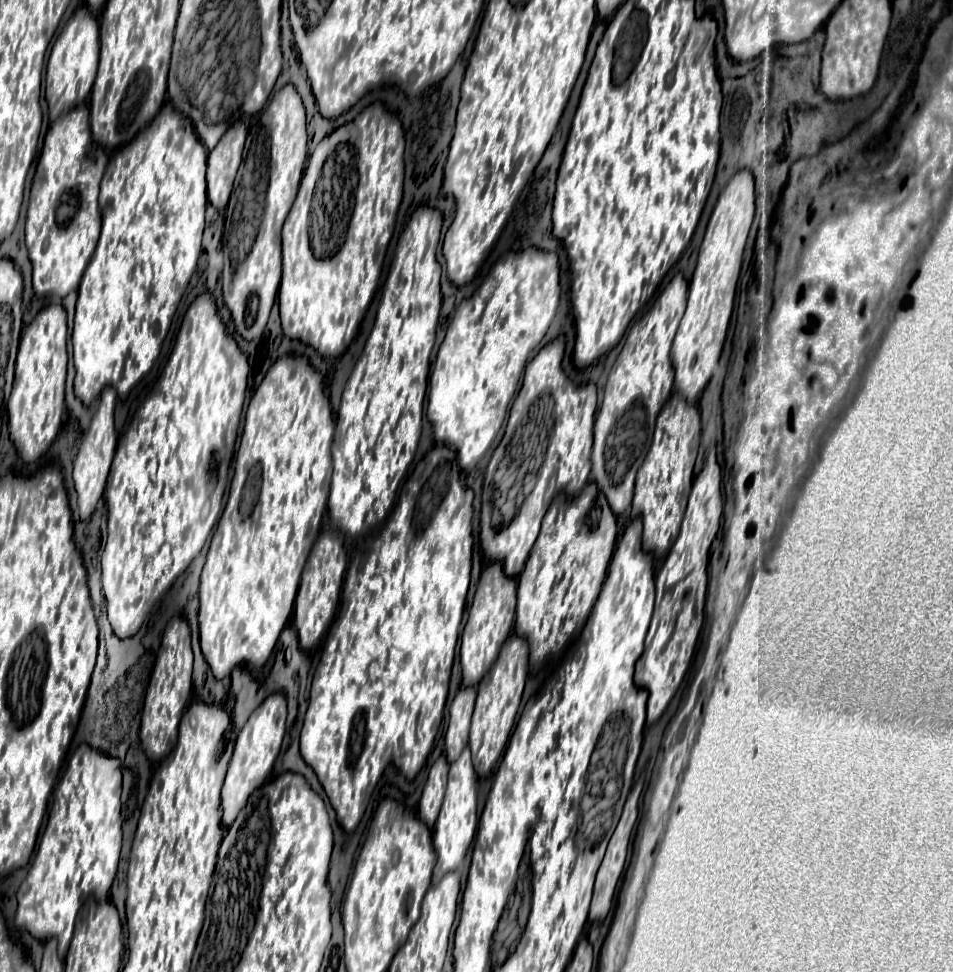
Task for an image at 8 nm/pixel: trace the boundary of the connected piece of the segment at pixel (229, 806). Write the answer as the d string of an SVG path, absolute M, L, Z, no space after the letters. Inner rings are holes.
M275 692L267 696L259 708L253 710L245 726L241 728L233 748L233 758L229 763L229 770L225 776L223 792L221 792L221 810L223 810L223 824L231 826L239 810L247 804L247 796L259 788L271 774L273 762L281 750L281 742L285 736L285 718L287 718L287 700L285 694Z

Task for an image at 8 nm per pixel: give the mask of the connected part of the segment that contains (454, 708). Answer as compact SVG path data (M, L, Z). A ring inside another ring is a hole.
M461 686L451 702L449 708L449 728L445 734L445 754L447 760L455 760L459 752L465 748L469 738L469 722L473 714L477 688L475 686Z

